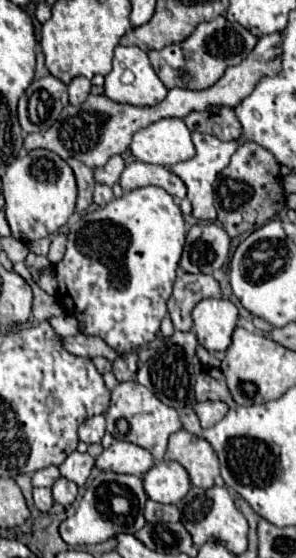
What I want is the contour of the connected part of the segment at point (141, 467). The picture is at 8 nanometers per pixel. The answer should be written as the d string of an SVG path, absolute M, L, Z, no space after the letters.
M113 442L95 462L99 470L113 470L121 474L145 474L155 464L151 452L131 442Z

